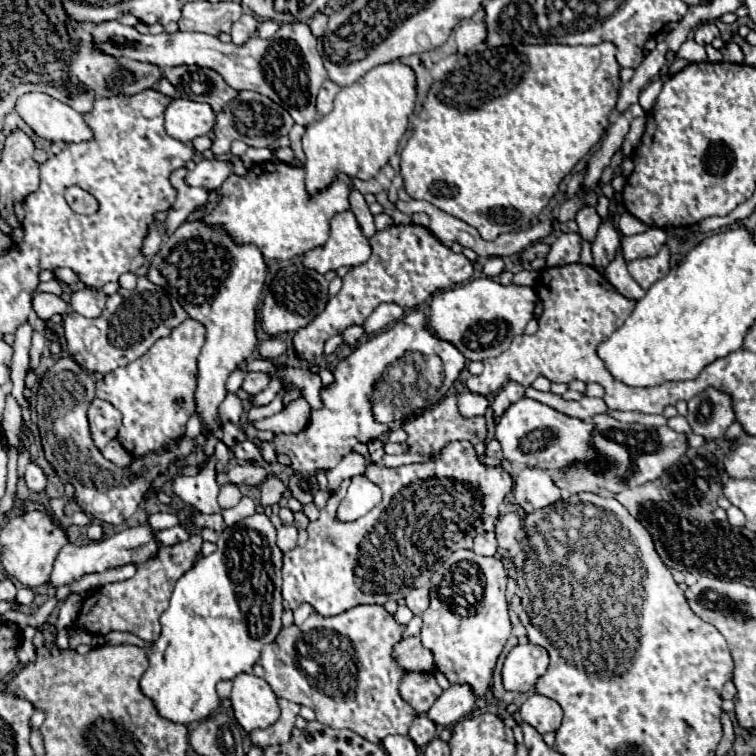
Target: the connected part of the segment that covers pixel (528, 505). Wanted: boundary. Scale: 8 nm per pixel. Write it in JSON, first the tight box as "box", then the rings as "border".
{"box":[516,468,560,512],"border":[[[524,468],[516,476],[516,502],[528,512],[536,512],[540,508],[556,504],[560,496],[560,488],[552,482],[550,474],[540,468]]]}

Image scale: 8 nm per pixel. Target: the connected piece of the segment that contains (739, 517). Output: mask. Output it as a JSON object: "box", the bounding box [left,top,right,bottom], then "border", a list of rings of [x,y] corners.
{"box":[727,505,745,528],"border":[[[731,505],[727,510],[728,521],[731,526],[739,528],[745,524],[745,517],[741,510]]]}

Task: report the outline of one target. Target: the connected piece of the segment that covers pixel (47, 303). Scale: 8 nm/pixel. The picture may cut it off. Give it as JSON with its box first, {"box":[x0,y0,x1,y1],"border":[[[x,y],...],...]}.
{"box":[32,294,68,320],"border":[[[34,294],[32,298],[32,308],[38,314],[38,318],[42,320],[50,320],[54,314],[66,314],[68,312],[68,304],[56,296],[56,294]]]}

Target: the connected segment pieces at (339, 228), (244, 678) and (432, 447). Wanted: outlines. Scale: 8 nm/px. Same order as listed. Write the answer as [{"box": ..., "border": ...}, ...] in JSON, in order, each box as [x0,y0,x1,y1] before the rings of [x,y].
[{"box":[304,210,372,274],"border":[[[344,210],[332,218],[328,242],[304,254],[304,266],[326,274],[340,266],[364,264],[370,254],[372,248],[356,220],[356,214]]]},{"box":[230,674,280,732],"border":[[[238,674],[234,678],[230,702],[236,722],[246,732],[268,728],[280,718],[278,698],[274,696],[266,680],[254,674]]]},{"box":[404,396,486,454],"border":[[[446,396],[432,410],[426,410],[422,416],[406,422],[404,430],[408,432],[406,444],[410,446],[410,452],[418,452],[418,454],[440,452],[448,442],[454,442],[454,440],[468,440],[472,444],[486,440],[484,418],[462,418],[456,408],[456,396]]]}]

